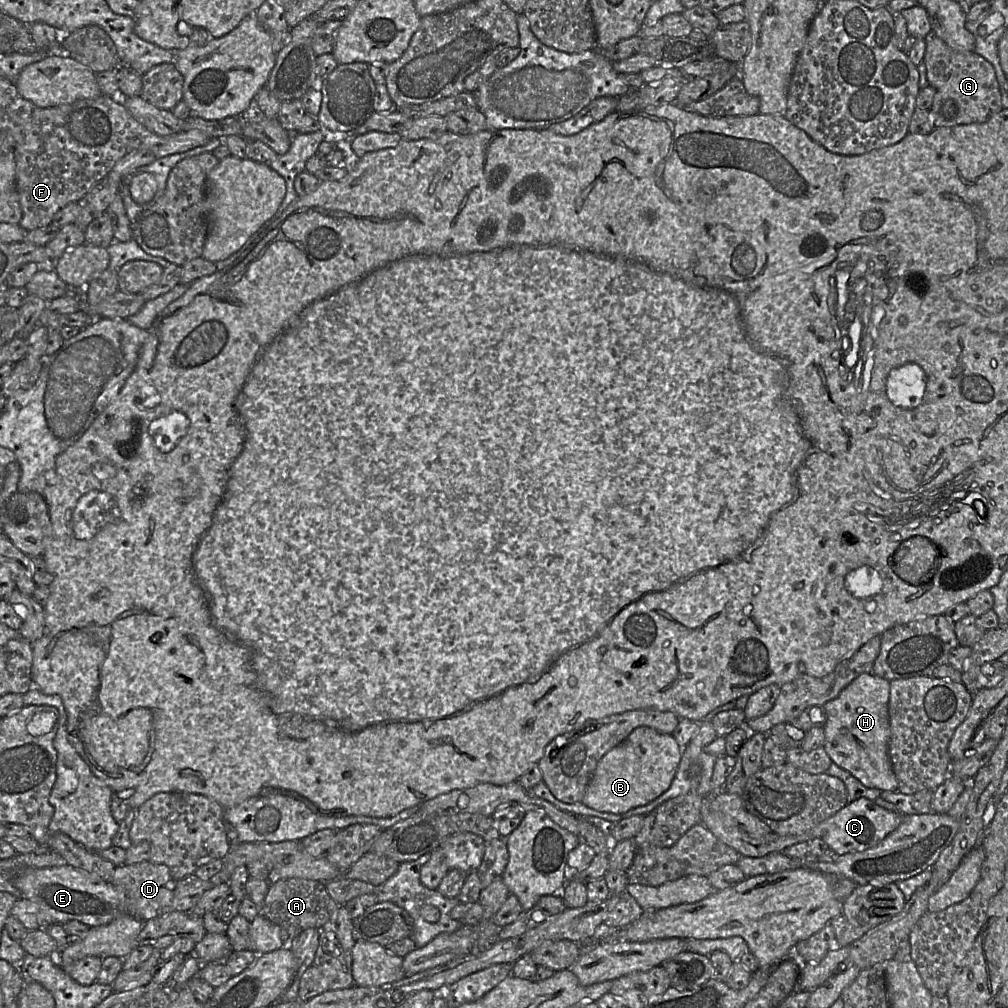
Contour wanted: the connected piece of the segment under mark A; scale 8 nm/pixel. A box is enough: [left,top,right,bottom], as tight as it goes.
[260,878,339,940]

